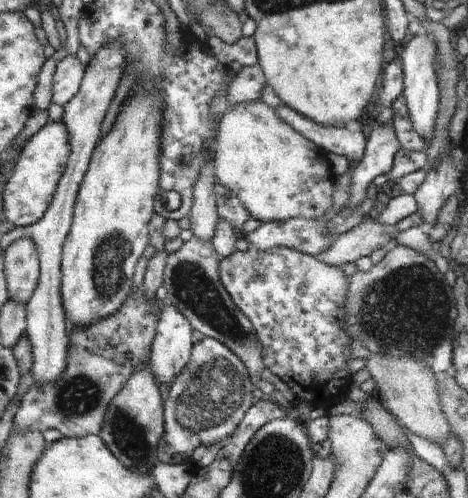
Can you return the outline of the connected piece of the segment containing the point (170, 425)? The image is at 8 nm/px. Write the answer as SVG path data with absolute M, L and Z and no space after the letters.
M206 337L194 344L190 362L174 378L163 404L163 434L156 456L159 462L187 462L196 448L232 437L248 410L257 402L246 366L220 342Z

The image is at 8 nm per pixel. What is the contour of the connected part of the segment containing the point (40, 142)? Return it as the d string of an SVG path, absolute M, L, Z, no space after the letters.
M62 121L47 123L28 139L16 158L12 176L2 192L2 214L8 223L16 227L31 226L44 216L50 206L52 194L56 192L60 174L64 174L68 156L68 130Z

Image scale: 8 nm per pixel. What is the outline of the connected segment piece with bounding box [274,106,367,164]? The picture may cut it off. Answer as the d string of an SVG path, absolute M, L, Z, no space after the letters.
M278 106L274 110L298 134L302 134L327 153L345 156L350 164L362 160L367 144L366 133L363 130L351 126L332 127L314 124L310 118L286 106Z

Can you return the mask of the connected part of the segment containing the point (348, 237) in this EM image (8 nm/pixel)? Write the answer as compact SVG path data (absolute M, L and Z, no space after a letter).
M374 217L373 220L366 219L353 230L338 235L326 252L316 254L314 258L328 266L342 269L347 263L369 258L378 248L390 251L397 244L397 233L400 234L394 225L380 224Z

